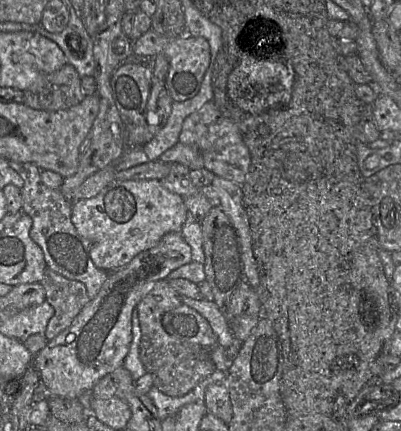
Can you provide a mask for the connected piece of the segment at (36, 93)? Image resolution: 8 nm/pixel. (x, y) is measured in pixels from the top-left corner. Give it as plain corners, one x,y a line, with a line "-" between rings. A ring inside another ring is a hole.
66,63
59,70
40,77
24,92
24,104
36,110
65,110
80,103
86,95
75,67

